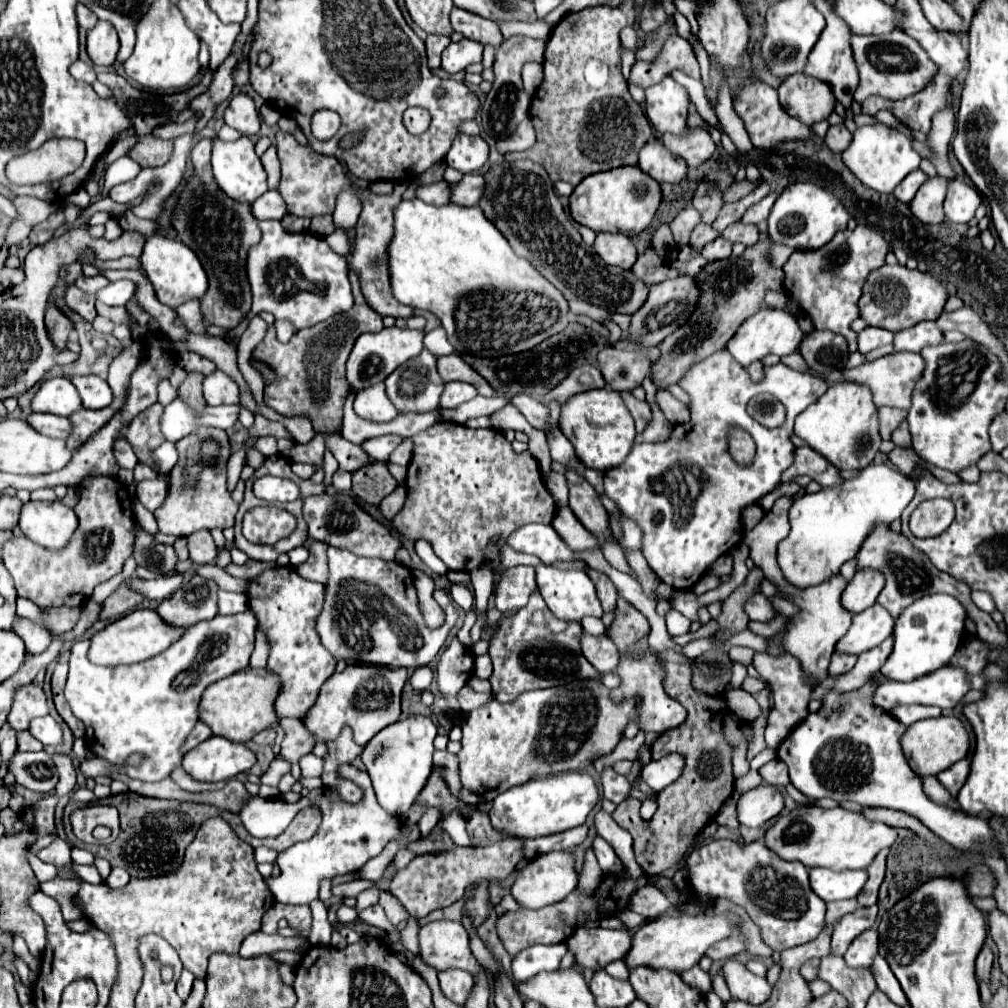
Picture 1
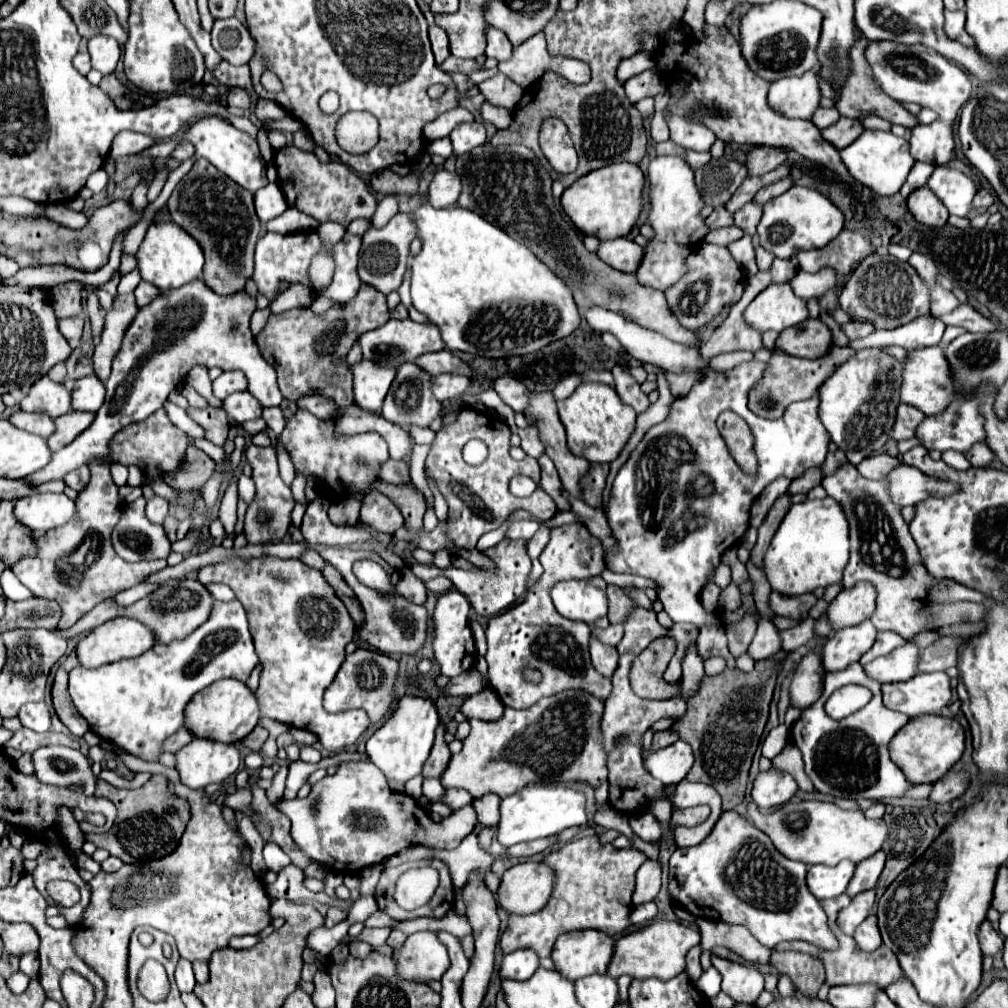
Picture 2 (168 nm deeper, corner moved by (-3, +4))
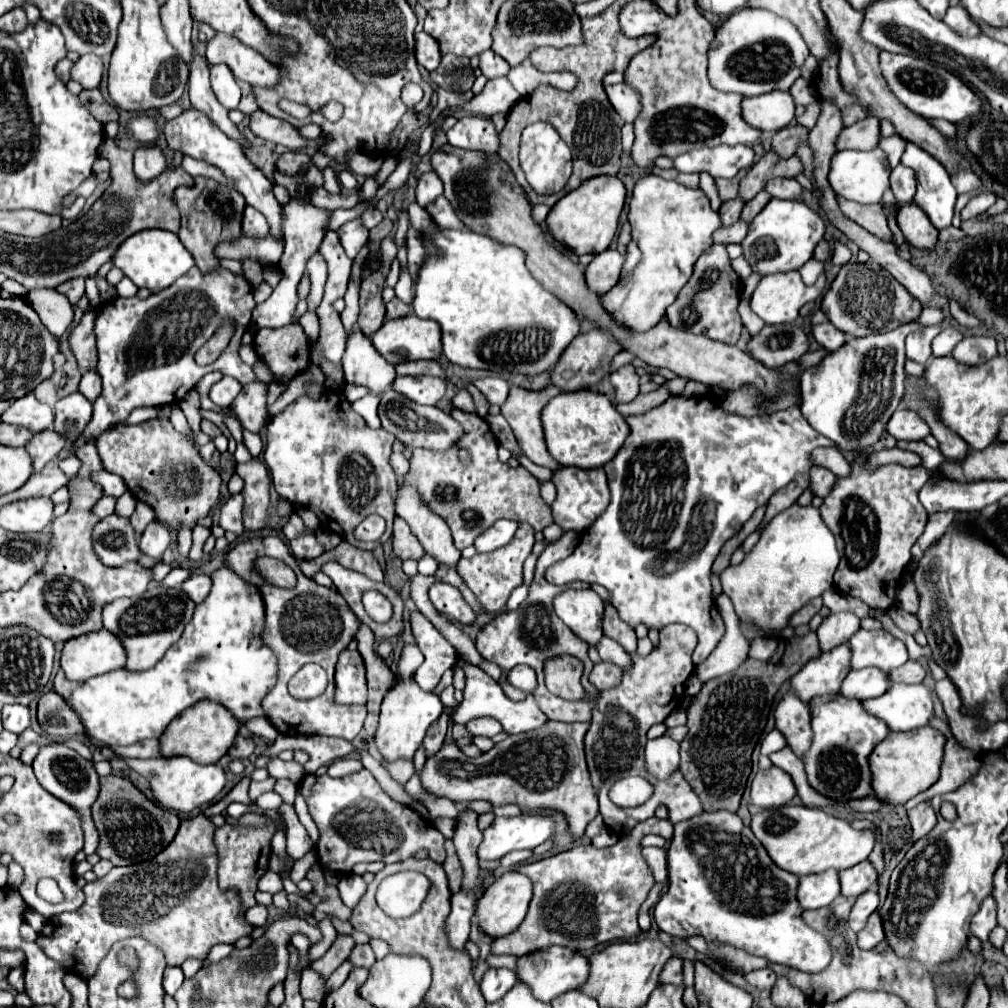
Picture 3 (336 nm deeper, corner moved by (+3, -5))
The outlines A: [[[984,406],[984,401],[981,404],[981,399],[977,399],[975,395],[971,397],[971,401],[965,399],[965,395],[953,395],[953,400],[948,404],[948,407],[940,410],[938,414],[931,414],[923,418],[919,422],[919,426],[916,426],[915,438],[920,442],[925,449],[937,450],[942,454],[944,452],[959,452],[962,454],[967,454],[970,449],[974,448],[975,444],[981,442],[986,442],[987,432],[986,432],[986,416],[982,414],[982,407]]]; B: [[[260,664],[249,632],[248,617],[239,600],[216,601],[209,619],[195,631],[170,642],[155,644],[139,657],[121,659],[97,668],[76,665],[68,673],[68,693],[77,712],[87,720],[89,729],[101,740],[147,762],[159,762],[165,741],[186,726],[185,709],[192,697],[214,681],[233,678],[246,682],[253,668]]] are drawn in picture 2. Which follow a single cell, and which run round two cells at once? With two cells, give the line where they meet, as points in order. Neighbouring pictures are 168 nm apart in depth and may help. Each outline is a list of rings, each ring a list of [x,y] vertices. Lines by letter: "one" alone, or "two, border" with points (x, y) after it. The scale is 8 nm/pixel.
A: one
B: one

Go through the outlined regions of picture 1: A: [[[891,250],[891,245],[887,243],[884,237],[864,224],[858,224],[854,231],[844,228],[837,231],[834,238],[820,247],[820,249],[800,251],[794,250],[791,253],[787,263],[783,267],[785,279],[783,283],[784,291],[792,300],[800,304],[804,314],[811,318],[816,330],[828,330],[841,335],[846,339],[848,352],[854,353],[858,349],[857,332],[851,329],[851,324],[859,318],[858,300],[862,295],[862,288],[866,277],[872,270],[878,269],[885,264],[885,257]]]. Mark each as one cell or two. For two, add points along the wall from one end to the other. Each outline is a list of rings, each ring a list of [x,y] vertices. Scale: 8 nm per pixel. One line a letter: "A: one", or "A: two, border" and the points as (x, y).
A: one

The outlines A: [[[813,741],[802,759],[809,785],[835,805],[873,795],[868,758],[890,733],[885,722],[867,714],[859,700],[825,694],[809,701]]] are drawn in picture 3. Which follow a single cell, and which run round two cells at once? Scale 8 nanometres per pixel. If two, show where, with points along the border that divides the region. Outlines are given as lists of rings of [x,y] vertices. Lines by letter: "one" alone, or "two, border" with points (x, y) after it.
A: one

